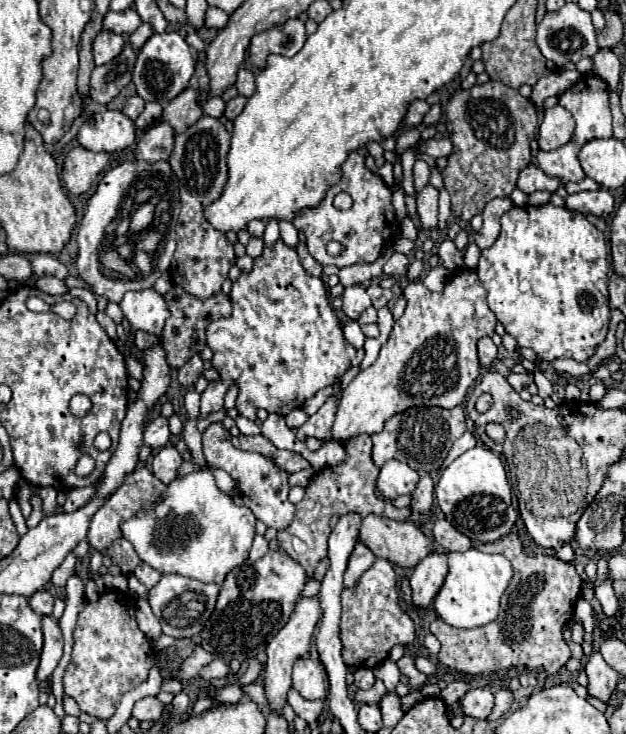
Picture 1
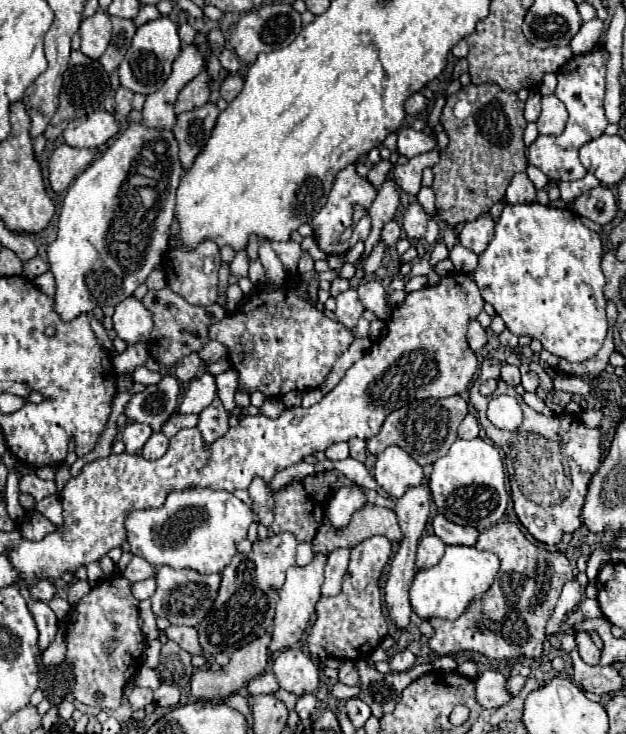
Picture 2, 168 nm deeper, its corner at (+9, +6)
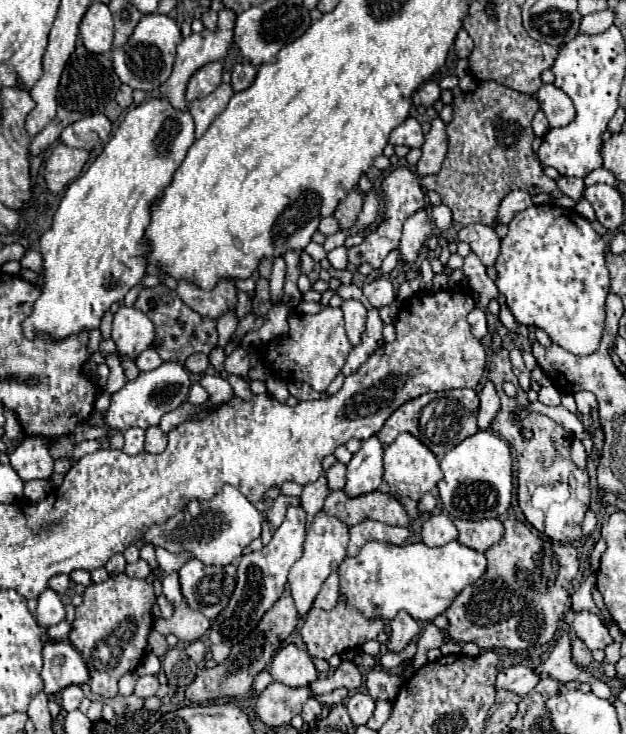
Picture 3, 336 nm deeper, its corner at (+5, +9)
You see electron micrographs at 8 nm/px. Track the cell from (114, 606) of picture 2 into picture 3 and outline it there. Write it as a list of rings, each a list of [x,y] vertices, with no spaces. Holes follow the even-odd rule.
[[[126,574],[110,576],[106,582],[90,584],[84,592],[84,602],[76,608],[76,620],[68,640],[82,654],[90,670],[90,690],[110,700],[118,696],[118,680],[138,668],[146,654],[146,638],[152,628],[150,608],[154,602],[154,590],[148,580],[130,578]]]

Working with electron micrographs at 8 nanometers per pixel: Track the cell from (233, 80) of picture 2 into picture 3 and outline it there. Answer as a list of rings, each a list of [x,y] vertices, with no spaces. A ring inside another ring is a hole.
[[[236,64],[232,70],[232,90],[242,92],[246,90],[256,78],[256,68],[252,64]]]

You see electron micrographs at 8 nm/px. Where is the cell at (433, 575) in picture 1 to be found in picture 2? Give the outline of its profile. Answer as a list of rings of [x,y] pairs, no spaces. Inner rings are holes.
[[[426,535],[418,541],[418,555],[416,555],[416,567],[432,567],[438,563],[444,555],[446,545],[436,535]]]

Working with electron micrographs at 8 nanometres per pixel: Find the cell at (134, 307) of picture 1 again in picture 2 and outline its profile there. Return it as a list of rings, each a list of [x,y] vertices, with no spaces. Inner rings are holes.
[[[126,297],[122,303],[116,305],[112,323],[116,335],[128,345],[150,339],[152,315],[150,311],[146,311],[146,307],[142,307],[142,301],[134,297]]]

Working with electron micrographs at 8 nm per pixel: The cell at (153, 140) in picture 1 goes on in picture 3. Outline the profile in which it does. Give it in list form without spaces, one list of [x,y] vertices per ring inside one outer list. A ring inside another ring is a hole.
[[[224,8],[224,10],[218,12],[218,30],[216,30],[216,32],[210,32],[210,30],[204,28],[202,32],[198,32],[198,34],[190,34],[188,38],[184,38],[184,40],[178,44],[174,70],[172,70],[170,78],[166,80],[166,84],[162,84],[162,88],[160,88],[160,98],[162,98],[162,100],[168,100],[172,108],[178,108],[180,112],[188,110],[188,102],[186,102],[184,94],[186,94],[186,84],[188,84],[190,76],[192,76],[198,68],[202,68],[202,64],[210,64],[210,62],[220,60],[220,58],[226,56],[228,48],[232,46],[234,18],[236,18],[236,14],[234,14],[232,10],[228,10],[228,8]]]

